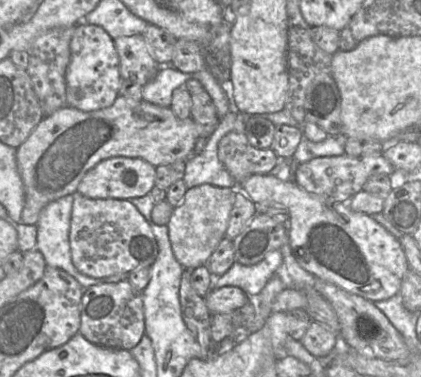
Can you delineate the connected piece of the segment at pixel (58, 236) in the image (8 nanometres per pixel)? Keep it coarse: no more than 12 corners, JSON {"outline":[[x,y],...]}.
{"outline":[[74,195],[39,215],[36,249],[47,267],[71,275],[85,290],[128,281],[128,274],[92,278],[72,263],[69,243]]}

